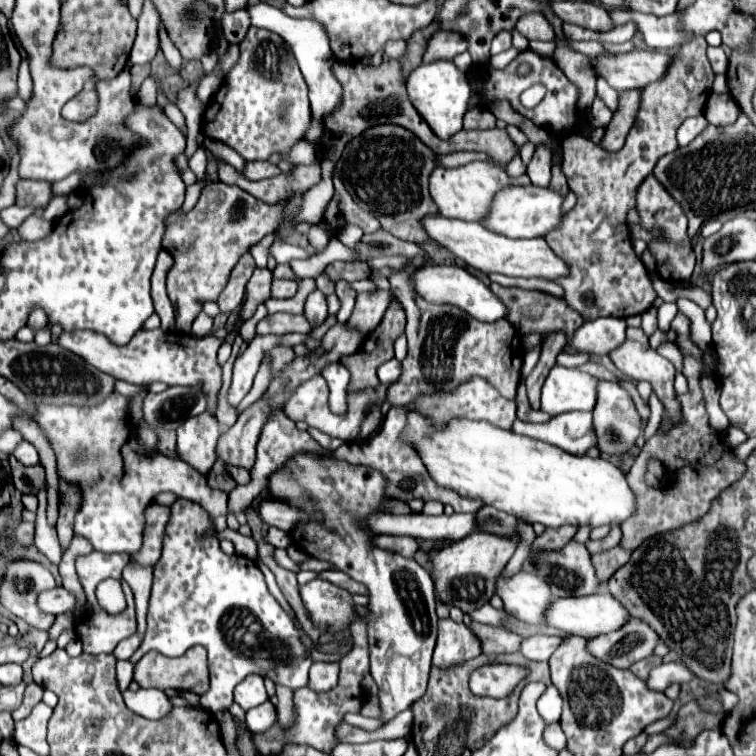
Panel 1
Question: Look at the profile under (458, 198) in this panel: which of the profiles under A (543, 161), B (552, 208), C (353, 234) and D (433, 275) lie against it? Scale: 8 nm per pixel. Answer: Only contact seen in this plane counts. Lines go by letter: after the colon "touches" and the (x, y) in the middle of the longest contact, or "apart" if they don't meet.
A: touches (529, 177)
B: touches (499, 190)
C: apart
D: apart

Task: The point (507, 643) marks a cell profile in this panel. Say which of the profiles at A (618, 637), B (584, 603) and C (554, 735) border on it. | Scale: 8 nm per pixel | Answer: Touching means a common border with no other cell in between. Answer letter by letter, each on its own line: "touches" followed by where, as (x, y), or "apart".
A: apart
B: apart
C: apart

